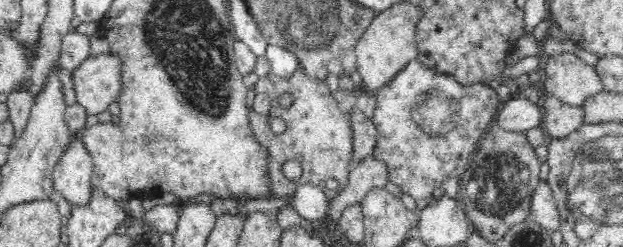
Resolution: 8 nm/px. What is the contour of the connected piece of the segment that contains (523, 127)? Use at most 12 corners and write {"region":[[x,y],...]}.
{"region":[[525,98],[503,102],[494,122],[506,132],[538,127],[542,107]]}

